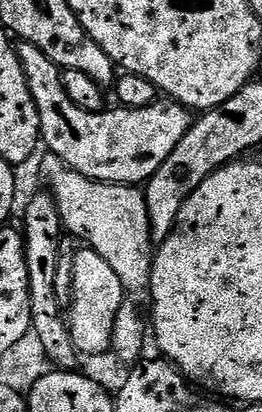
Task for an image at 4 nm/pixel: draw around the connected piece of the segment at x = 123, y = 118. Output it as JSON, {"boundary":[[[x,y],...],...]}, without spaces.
{"boundary":[[[18,40],[19,63],[25,72],[27,87],[39,111],[41,139],[44,148],[55,154],[66,167],[98,183],[140,186],[167,163],[167,155],[179,147],[179,139],[187,135],[195,120],[194,114],[178,101],[158,99],[147,107],[106,108],[100,113],[75,107],[61,85],[63,70],[39,47]]]}

